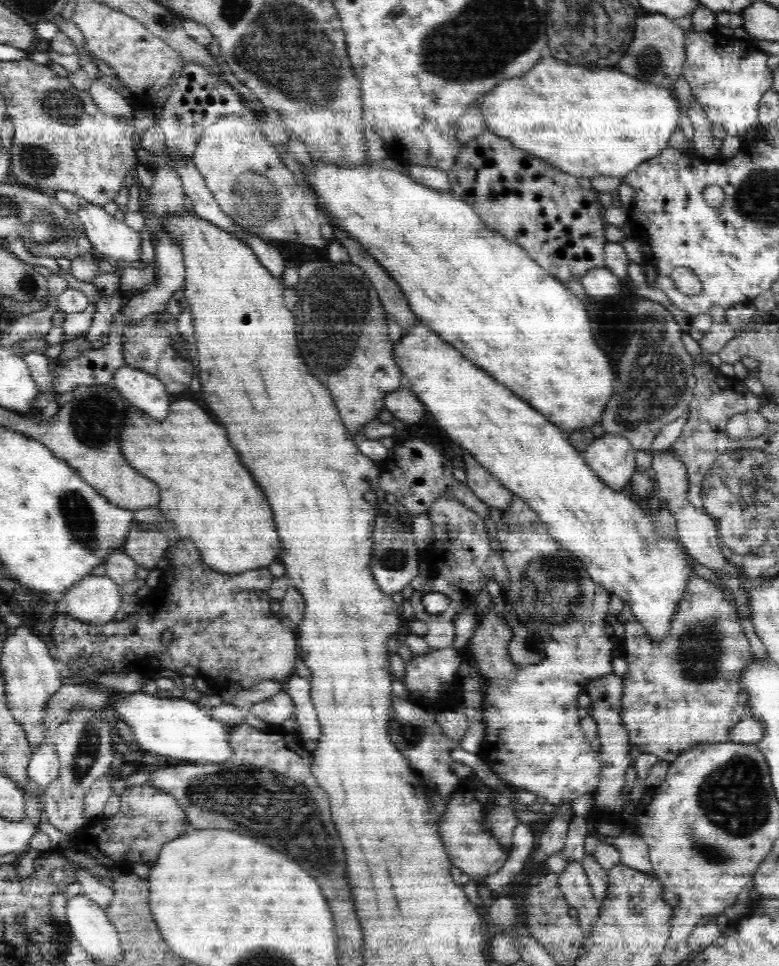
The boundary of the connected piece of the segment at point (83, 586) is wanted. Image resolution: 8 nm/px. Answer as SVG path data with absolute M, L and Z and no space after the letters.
M84 575L62 593L62 598L66 602L68 616L95 625L112 622L112 618L116 616L122 604L121 587L108 575Z

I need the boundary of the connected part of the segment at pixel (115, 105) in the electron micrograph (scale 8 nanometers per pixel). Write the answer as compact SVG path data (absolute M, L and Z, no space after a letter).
M103 75L98 76L96 80L92 80L89 93L92 100L96 103L99 111L106 116L112 118L133 118L136 111L132 104L128 104L122 95L118 95L115 89L112 89L108 82L104 81Z

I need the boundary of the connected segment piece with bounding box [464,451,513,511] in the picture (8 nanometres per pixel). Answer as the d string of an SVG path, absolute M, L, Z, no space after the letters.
M464 451L466 480L470 490L480 499L483 499L490 508L504 511L512 502L513 494L493 477L470 452Z

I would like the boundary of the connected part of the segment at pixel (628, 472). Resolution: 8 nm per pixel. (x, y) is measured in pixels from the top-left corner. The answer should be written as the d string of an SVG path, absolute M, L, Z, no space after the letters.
M605 434L586 447L583 456L588 468L612 490L626 488L636 472L637 450L624 437Z

